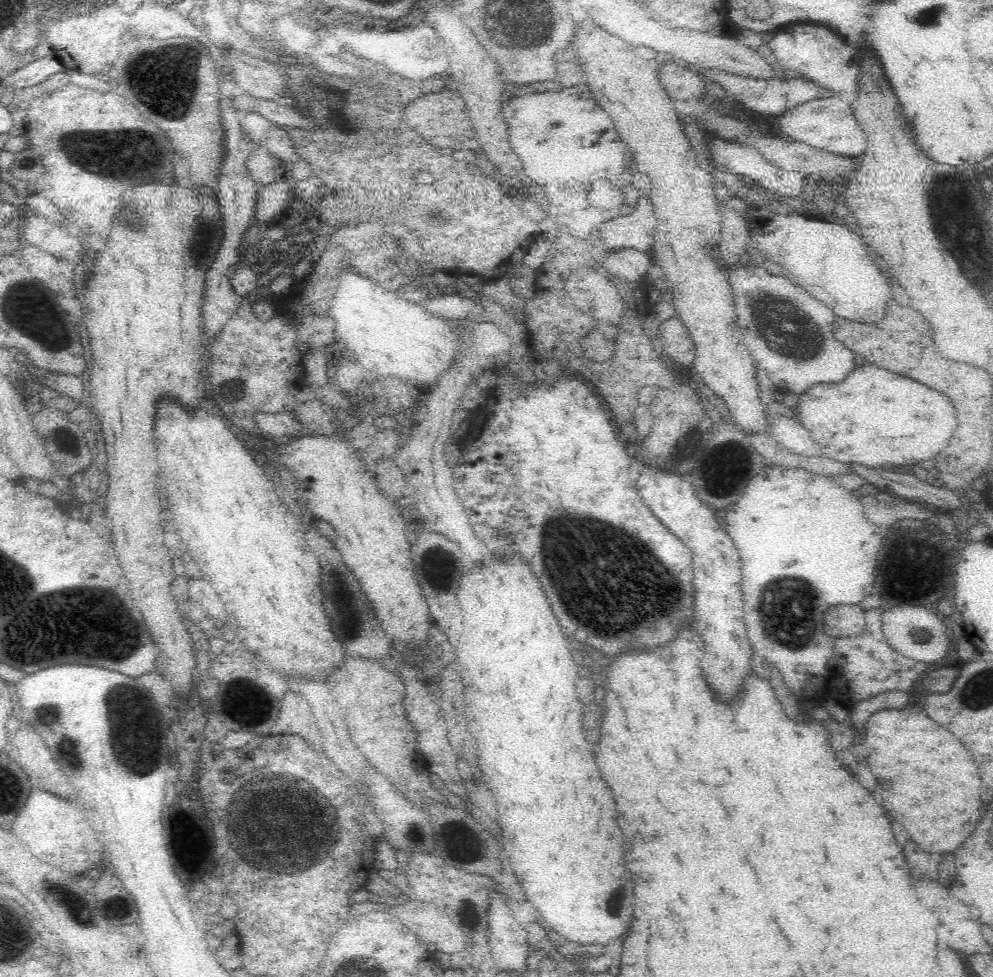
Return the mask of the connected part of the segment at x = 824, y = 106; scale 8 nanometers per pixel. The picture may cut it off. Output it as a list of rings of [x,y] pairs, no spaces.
[[[838,98],[812,100],[808,104],[786,110],[786,130],[792,141],[804,142],[840,156],[861,157],[867,147],[865,132],[857,123],[851,105],[844,104]]]

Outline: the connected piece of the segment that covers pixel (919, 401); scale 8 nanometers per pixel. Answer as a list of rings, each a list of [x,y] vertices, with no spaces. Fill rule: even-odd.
[[[858,366],[850,376],[838,384],[814,384],[798,398],[796,416],[800,424],[816,440],[818,456],[827,465],[841,466],[858,463],[865,467],[888,469],[896,464],[914,464],[934,458],[940,450],[946,448],[958,420],[954,416],[954,406],[948,396],[938,390],[926,388],[920,382],[914,382],[906,376],[882,370],[878,366]]]

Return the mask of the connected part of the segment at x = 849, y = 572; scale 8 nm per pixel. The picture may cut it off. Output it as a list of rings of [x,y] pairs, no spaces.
[[[768,464],[758,476],[748,482],[744,496],[736,504],[726,508],[724,524],[742,560],[744,620],[752,648],[766,662],[774,664],[780,670],[784,682],[790,690],[794,690],[798,698],[806,698],[806,702],[812,704],[822,704],[828,696],[822,694],[822,690],[826,688],[826,670],[828,660],[832,658],[832,638],[822,636],[822,614],[826,614],[830,607],[837,604],[859,604],[873,592],[876,558],[882,550],[882,536],[878,532],[882,532],[882,529],[864,518],[860,502],[826,476],[825,471],[814,466],[800,473],[780,465]]]

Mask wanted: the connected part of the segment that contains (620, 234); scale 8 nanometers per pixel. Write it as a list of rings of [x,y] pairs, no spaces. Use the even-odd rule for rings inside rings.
[[[643,185],[638,188],[638,194],[642,196],[635,198],[638,210],[634,210],[634,214],[602,224],[604,228],[602,240],[606,244],[612,244],[614,251],[639,249],[640,252],[651,254],[650,246],[653,244],[653,232],[657,224],[653,202]],[[610,224],[612,224],[612,230],[610,230]]]

